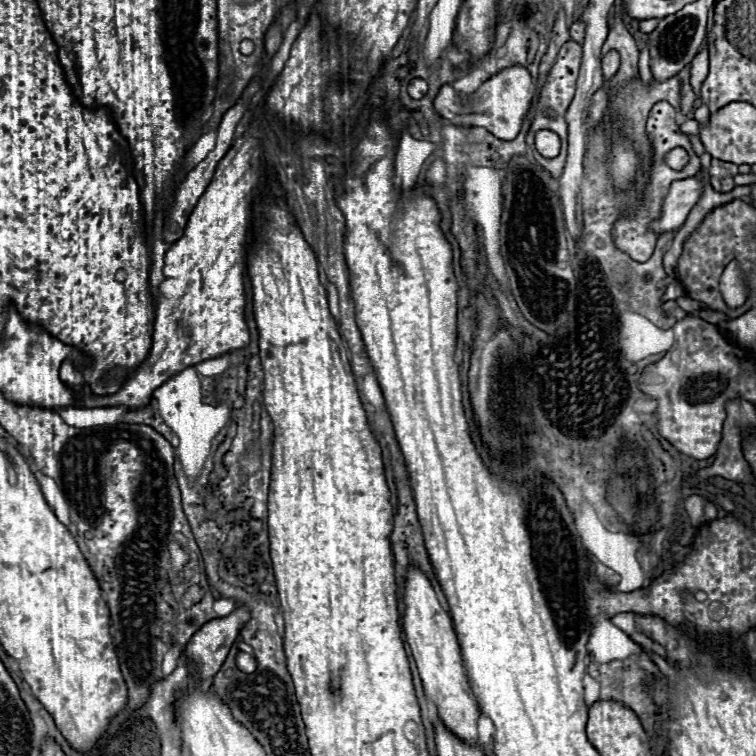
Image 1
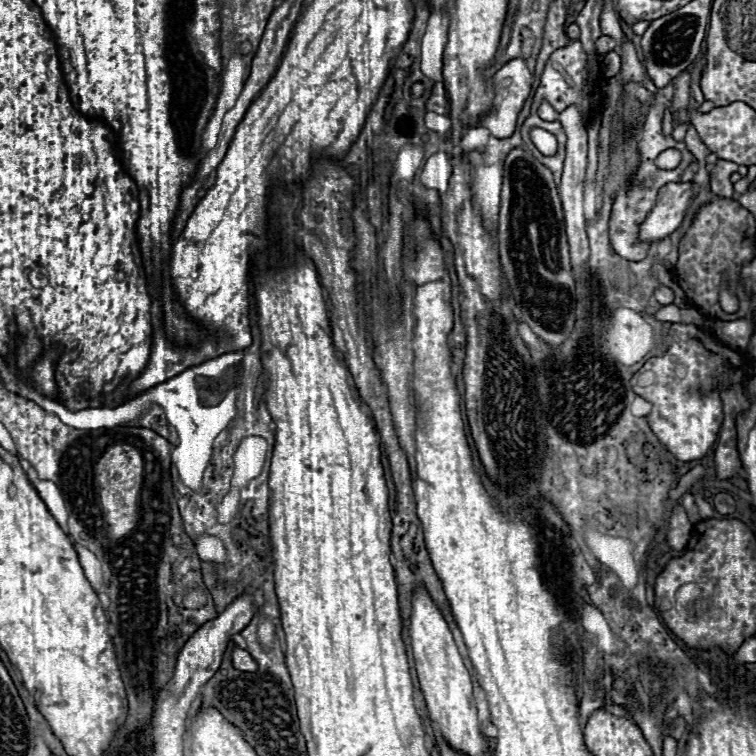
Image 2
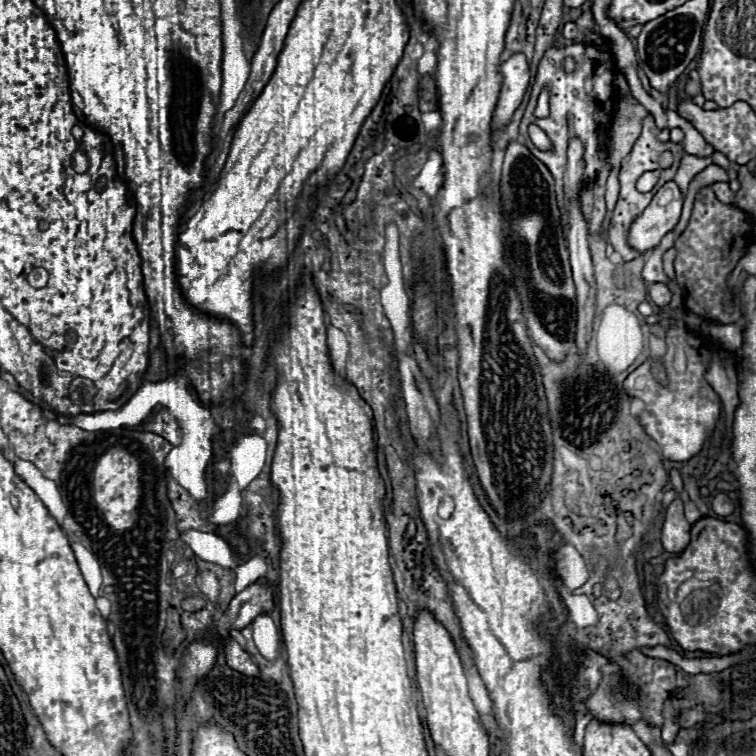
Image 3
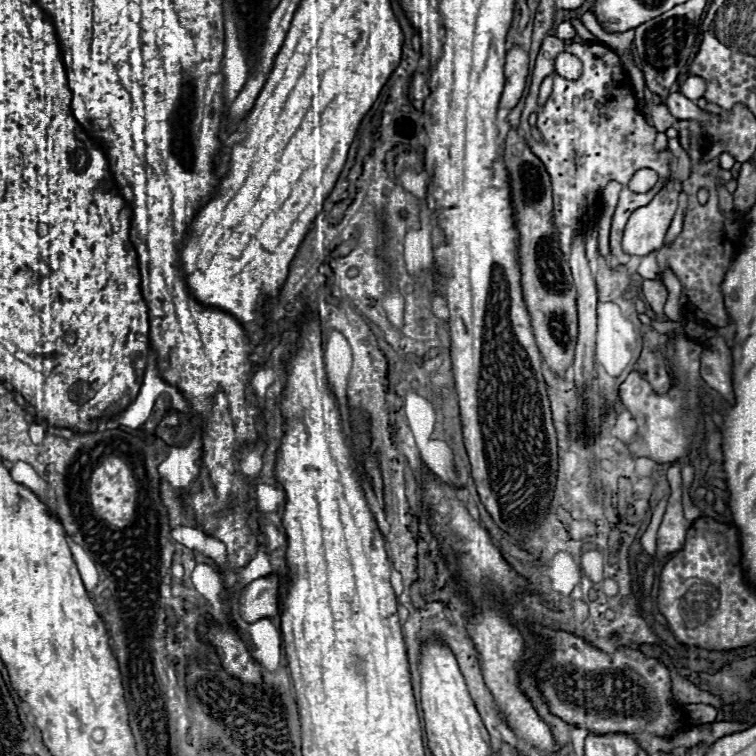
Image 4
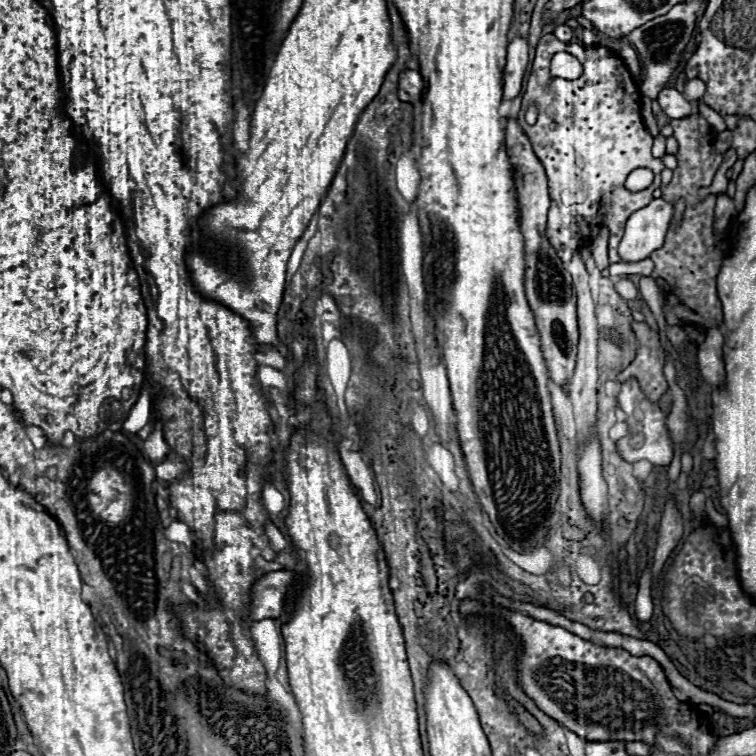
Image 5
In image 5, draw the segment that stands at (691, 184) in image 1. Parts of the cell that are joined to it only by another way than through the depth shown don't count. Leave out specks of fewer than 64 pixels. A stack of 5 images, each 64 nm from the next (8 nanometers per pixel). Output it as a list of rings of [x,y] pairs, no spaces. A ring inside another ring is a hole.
[[[656,198],[648,206],[636,210],[628,218],[624,238],[620,240],[620,258],[624,262],[638,262],[658,250],[664,244],[672,212],[674,204],[664,198]]]

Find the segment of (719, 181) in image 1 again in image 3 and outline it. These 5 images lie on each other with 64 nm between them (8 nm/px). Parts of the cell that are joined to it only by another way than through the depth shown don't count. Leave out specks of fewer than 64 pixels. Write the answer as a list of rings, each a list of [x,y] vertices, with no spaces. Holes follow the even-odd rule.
[[[714,182],[714,192],[716,192],[716,196],[722,200],[722,202],[726,202],[726,204],[732,204],[734,202],[734,192],[728,188],[728,182]]]

